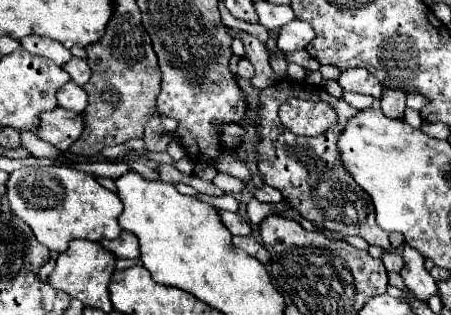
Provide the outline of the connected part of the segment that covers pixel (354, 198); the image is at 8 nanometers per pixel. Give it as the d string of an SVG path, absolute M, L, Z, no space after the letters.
M289 80L275 82L259 92L259 118L255 122L259 142L257 142L257 168L265 184L277 188L285 202L293 210L297 210L303 218L313 222L317 228L333 230L341 236L361 236L369 246L379 246L383 252L401 248L405 244L399 232L383 232L375 224L375 210L371 198L343 172L343 164L339 164L337 136L347 124L349 116L357 110L349 106L343 98L331 98L329 104L337 112L337 124L331 126L321 136L297 136L282 125L279 118L279 107L291 96L297 96L297 84Z

